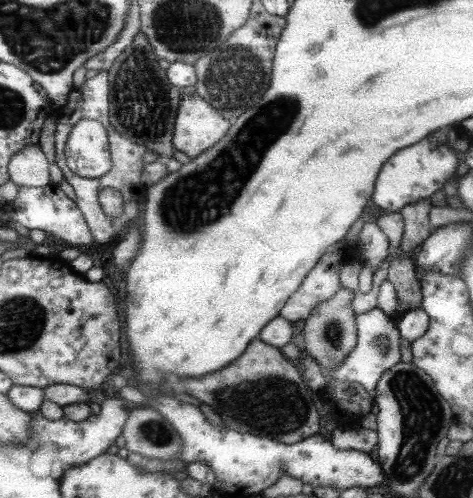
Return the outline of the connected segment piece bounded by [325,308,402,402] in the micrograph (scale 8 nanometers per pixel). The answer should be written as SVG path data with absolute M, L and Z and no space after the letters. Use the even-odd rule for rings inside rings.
M374 308L365 314L358 314L358 316L355 316L355 322L358 328L358 344L356 348L348 354L342 366L325 373L330 374L327 380L359 382L370 392L370 396L372 396L372 401L374 402L380 377L387 373L388 370L399 365L402 361L402 339L397 322L378 308ZM380 336L386 337L387 345L385 349L378 340Z

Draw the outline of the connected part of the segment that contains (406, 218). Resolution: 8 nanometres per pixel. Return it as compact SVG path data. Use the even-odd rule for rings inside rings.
M424 198L414 204L406 204L402 210L399 210L405 226L399 250L404 254L422 245L436 231L437 227L430 224L429 216L432 207L430 199Z

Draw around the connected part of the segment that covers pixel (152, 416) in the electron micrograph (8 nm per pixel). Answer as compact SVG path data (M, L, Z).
M131 408L132 416L125 427L123 442L131 452L159 458L184 461L180 458L181 437L160 412L152 408Z

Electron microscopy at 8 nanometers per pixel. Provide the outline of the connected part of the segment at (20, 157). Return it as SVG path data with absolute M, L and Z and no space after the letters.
M30 144L12 158L11 175L11 180L19 186L30 188L48 186L52 183L48 154L42 150L40 144Z

